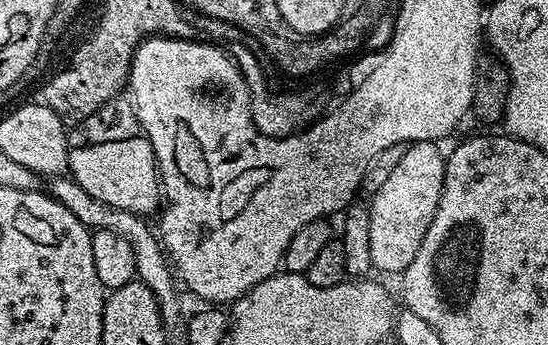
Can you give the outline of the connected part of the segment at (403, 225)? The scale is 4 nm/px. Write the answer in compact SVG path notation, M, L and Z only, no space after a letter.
M413 142L407 147L402 160L390 172L390 177L382 183L376 194L371 195L368 206L370 218L370 260L378 271L399 275L414 260L418 247L422 244L422 236L426 236L426 228L430 228L430 220L434 220L434 212L438 208L438 200L442 196L444 183L445 151L439 150L436 142Z

